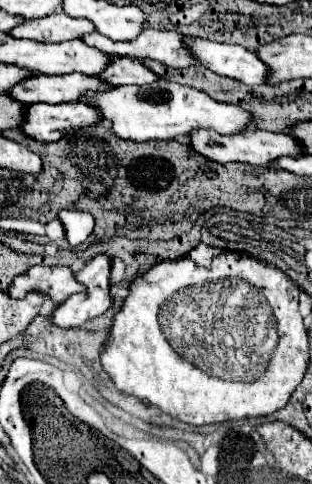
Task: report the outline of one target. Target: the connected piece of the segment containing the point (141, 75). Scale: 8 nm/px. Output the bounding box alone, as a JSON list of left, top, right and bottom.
[99,57,161,85]

